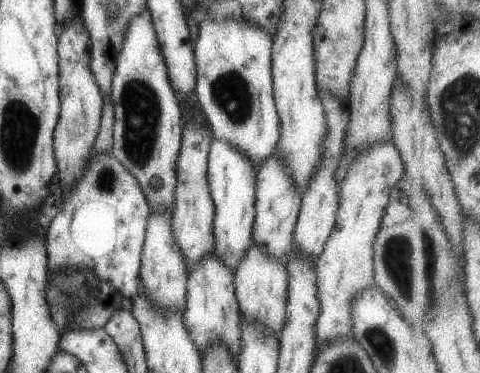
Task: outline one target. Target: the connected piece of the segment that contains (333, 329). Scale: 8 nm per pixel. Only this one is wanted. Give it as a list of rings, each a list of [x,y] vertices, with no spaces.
[[[376,142],[352,158],[344,178],[338,184],[338,209],[336,222],[322,253],[315,260],[318,276],[318,300],[320,312],[316,318],[316,349],[324,342],[334,342],[336,338],[350,338],[350,304],[356,294],[375,286],[372,280],[372,242],[378,232],[388,194],[398,178],[404,173],[402,160],[396,148],[387,142]]]

